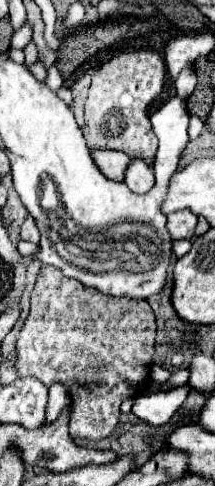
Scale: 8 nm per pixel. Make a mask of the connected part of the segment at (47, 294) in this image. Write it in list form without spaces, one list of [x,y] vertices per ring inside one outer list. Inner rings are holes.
[[[43,265],[31,294],[27,321],[17,339],[17,369],[21,377],[37,377],[47,387],[55,381],[63,383],[73,399],[71,437],[99,441],[115,431],[121,401],[135,395],[135,387],[137,393],[147,387],[153,347],[155,315],[147,301],[103,295],[83,287],[77,279],[67,279],[61,269]]]

